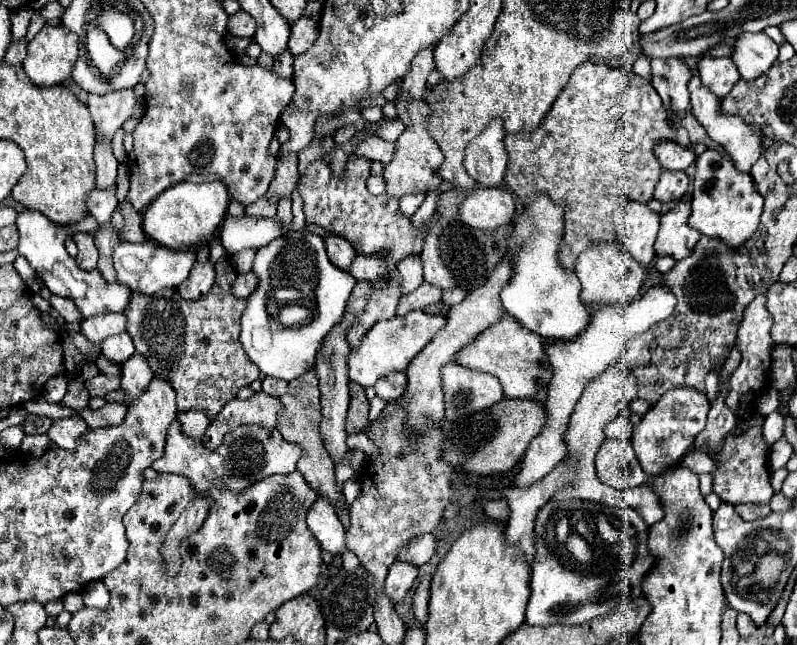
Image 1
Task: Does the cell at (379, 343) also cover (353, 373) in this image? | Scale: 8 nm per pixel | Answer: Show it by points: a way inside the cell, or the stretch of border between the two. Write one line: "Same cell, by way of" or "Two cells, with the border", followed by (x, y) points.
Same cell, by way of (354, 370)

